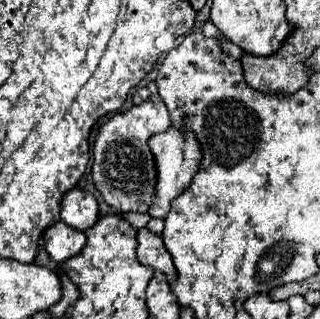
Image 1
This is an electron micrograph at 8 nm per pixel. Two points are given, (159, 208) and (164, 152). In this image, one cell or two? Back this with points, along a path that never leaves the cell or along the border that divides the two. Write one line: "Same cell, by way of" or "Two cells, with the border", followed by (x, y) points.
Same cell, by way of (169, 180)

